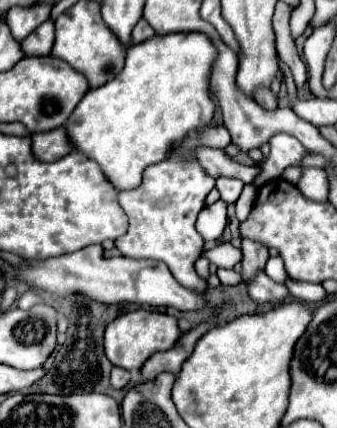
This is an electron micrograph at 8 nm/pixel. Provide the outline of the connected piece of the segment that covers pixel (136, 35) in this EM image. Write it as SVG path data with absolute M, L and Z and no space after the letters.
M140 19L138 21L138 25L134 27L134 31L132 31L132 43L140 43L140 41L146 41L146 39L150 39L154 35L154 29L148 25L148 21L146 19Z

